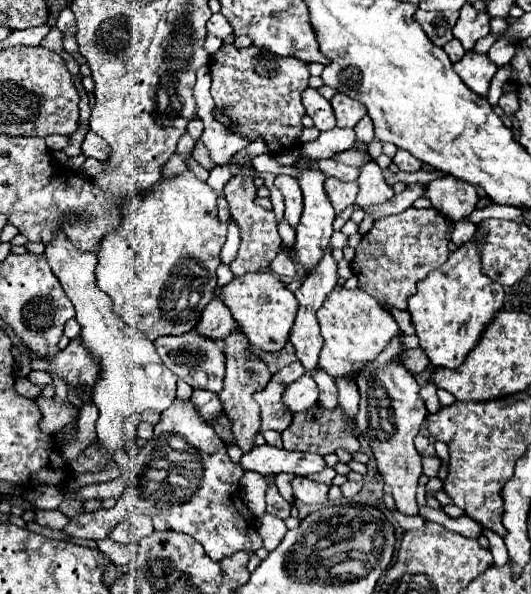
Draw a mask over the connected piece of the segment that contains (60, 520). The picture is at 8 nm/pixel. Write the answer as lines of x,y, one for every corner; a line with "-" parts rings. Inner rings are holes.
38,510
36,512
36,522
40,526
48,526
48,528
54,528
54,530
62,530
70,520
60,510

